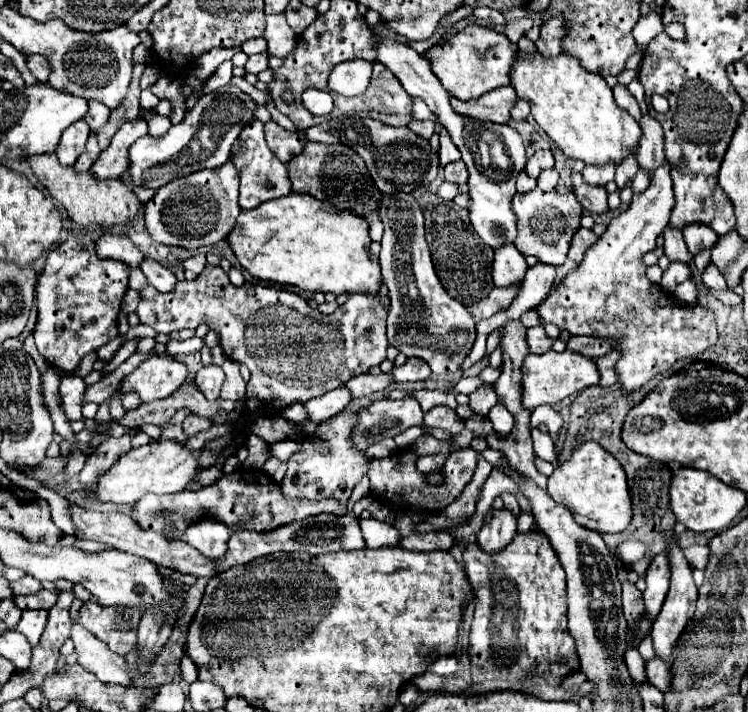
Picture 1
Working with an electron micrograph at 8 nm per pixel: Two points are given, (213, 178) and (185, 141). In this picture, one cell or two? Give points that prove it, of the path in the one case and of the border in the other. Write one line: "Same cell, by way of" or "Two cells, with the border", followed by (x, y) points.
Two cells, with the border (157, 190), (167, 185), (167, 183), (173, 182), (173, 179), (185, 178), (187, 175), (196, 174), (200, 170), (217, 168), (230, 160)

